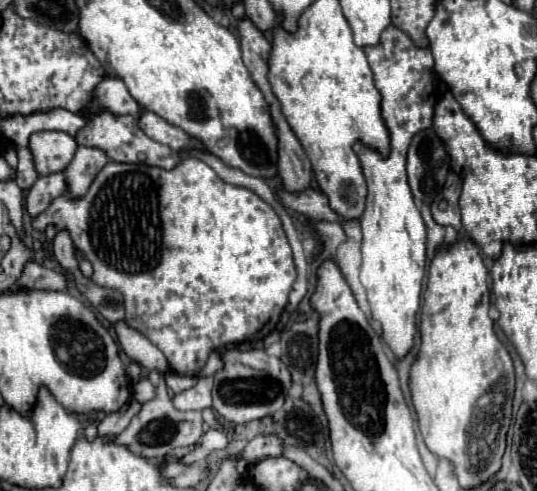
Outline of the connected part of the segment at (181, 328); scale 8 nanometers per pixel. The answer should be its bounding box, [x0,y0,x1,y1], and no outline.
[34,156,296,376]

